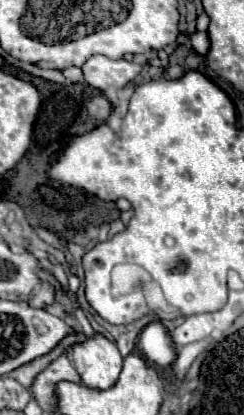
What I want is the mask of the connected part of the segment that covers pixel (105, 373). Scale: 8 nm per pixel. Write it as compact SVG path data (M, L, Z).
M95 332L93 338L87 338L83 344L75 344L71 354L83 384L97 390L107 390L117 382L123 356L105 336Z

